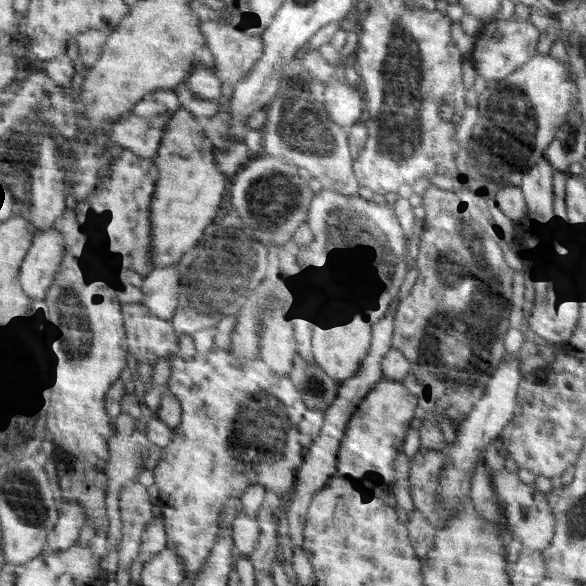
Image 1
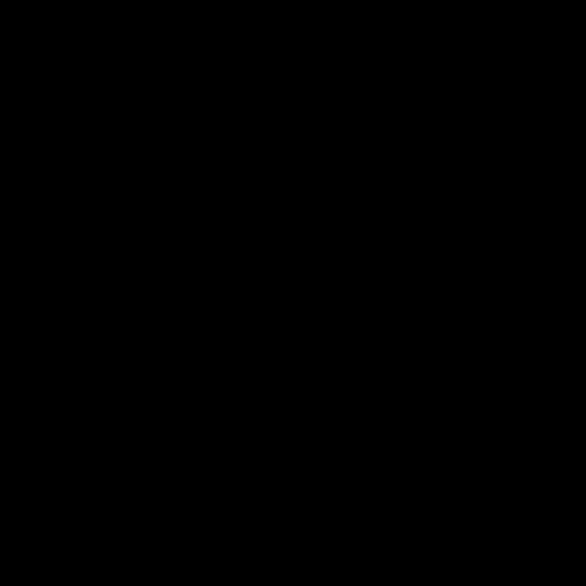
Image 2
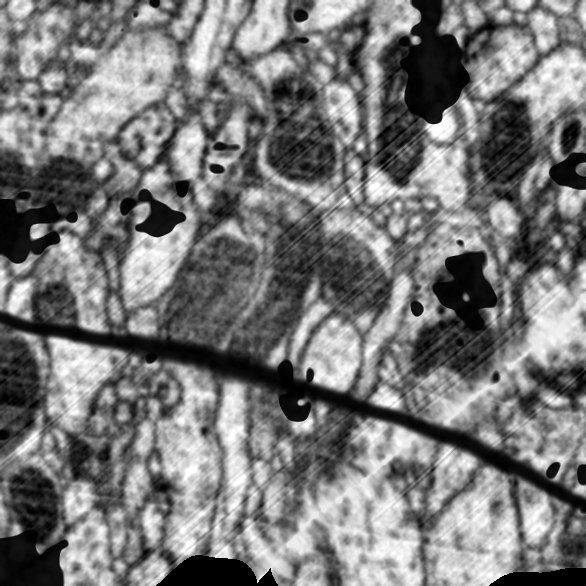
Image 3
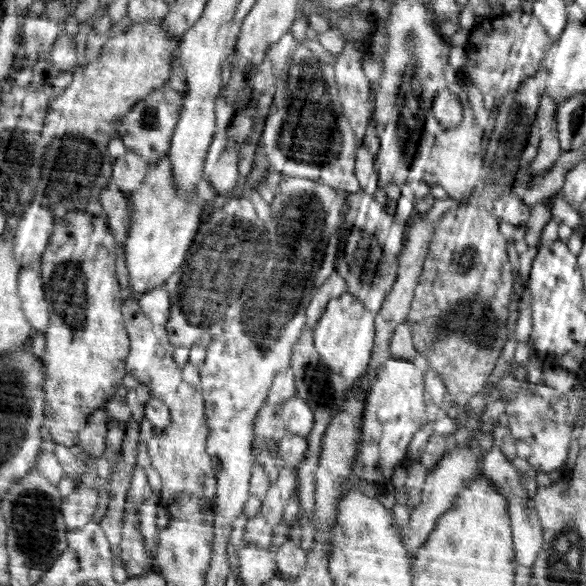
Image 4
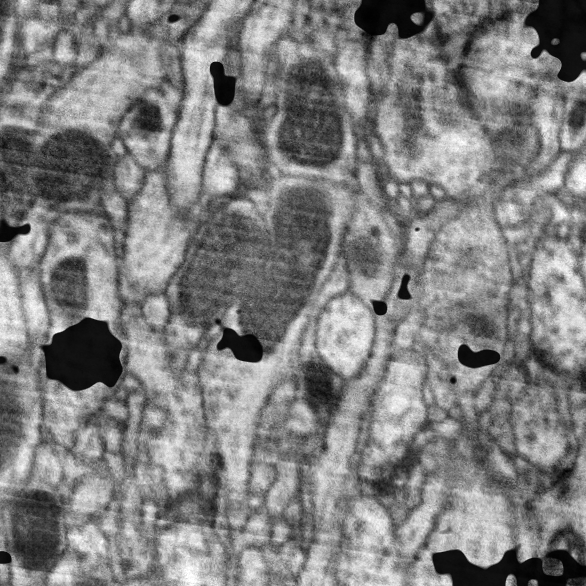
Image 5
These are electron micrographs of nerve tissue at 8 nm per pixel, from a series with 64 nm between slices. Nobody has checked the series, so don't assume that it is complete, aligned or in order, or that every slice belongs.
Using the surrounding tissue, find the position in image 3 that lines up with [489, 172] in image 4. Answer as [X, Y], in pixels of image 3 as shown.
[482, 184]

